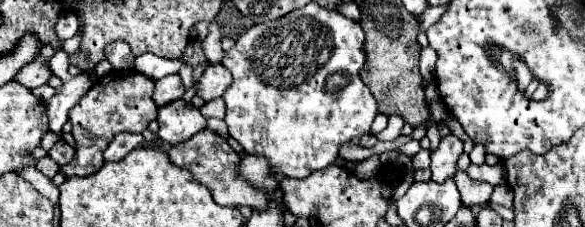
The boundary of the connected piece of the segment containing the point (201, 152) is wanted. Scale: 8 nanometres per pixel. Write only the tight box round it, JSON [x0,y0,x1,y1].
[168,128,266,210]

